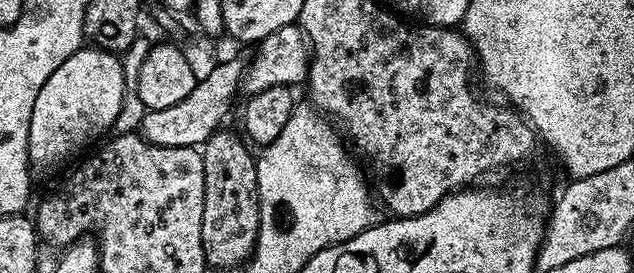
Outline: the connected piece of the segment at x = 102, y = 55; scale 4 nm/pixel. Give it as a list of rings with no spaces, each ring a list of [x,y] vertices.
[[[82,47],[74,55],[70,55],[62,66],[54,70],[46,83],[42,85],[38,97],[34,101],[31,112],[30,135],[27,136],[27,155],[29,168],[37,174],[44,173],[72,155],[76,154],[82,144],[98,138],[108,130],[119,117],[124,103],[124,69],[121,58],[114,53],[95,47]]]

